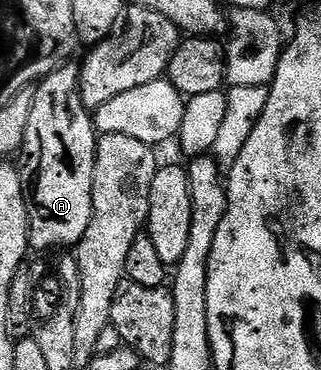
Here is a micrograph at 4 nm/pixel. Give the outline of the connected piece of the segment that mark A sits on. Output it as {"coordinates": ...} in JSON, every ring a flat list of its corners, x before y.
{"coordinates":[[61,64,42,78,39,85,32,91,33,103,31,104,31,116,27,120,27,136,22,144,19,154,25,157,25,163,20,163,21,185,25,187,25,203,27,204,27,220,29,221,29,245,36,250,61,250,64,246,76,247,83,240,87,232,87,224,93,219,93,177,95,176,95,156,97,155,98,132,93,126,93,114,90,107,83,104,81,99,81,72,76,65]]}

